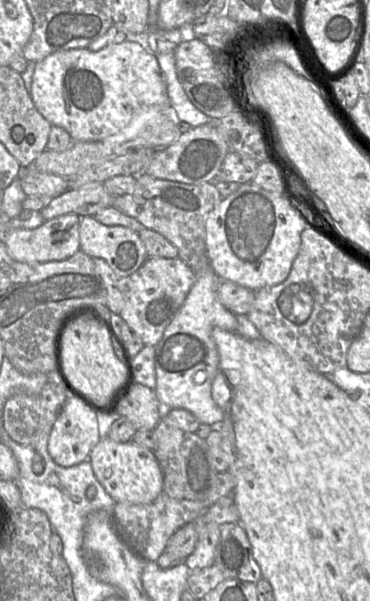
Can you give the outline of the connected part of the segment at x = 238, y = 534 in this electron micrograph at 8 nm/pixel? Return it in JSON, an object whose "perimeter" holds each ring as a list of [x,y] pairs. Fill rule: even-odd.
{"perimeter":[[[224,523],[219,527],[220,538],[213,565],[221,570],[225,579],[257,583],[263,578],[261,569],[241,523]]]}

